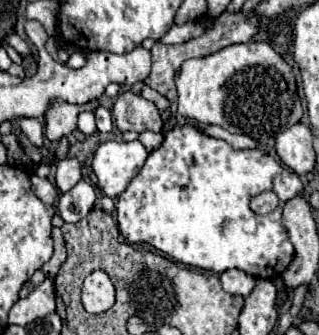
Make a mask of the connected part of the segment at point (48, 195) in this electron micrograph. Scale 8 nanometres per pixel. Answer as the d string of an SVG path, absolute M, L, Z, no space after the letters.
M31 175L31 183L33 183L33 187L35 187L37 197L39 197L43 203L53 203L53 201L55 201L57 189L55 189L55 185L53 185L51 181L39 179L37 175Z

